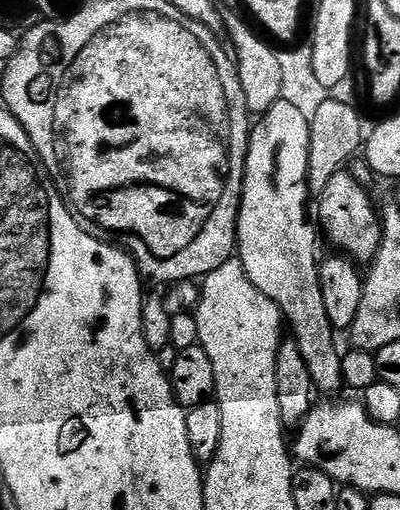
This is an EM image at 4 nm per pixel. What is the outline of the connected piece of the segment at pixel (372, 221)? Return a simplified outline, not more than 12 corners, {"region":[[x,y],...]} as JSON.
{"region":[[339,172],[317,205],[320,232],[372,262],[381,218],[370,190]]}

